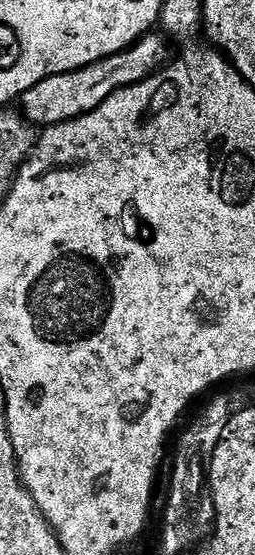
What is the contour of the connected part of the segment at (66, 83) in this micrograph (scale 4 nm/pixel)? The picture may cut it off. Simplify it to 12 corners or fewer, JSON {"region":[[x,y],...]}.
{"region":[[151,32],[118,54],[40,80],[20,113],[38,128],[79,118],[163,65]]}

